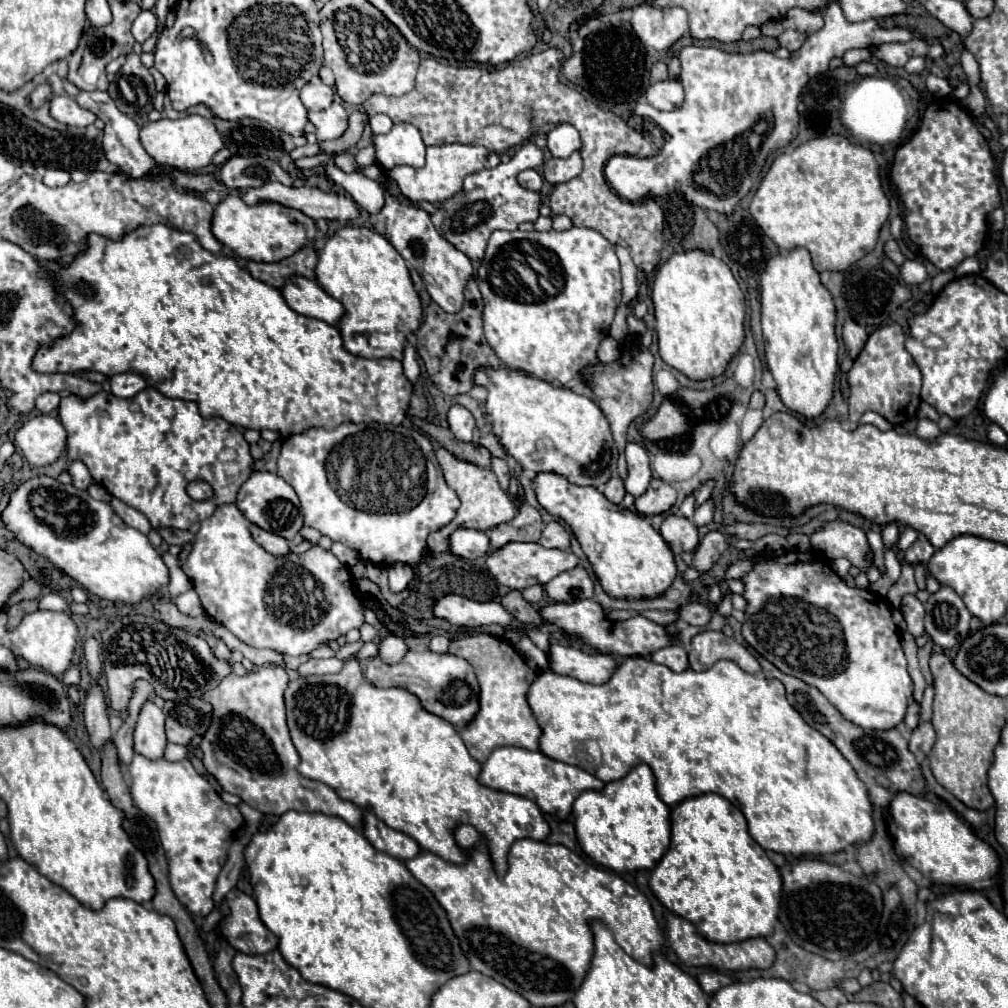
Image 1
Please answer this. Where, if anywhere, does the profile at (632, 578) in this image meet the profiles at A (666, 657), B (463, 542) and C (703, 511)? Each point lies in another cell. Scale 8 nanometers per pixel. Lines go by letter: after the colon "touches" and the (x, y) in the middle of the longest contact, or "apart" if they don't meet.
A: apart
B: apart
C: apart

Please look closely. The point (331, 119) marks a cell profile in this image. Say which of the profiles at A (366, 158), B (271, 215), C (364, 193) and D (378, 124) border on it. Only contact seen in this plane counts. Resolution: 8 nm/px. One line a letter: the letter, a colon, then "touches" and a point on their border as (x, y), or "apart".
A: apart
B: apart
C: apart
D: apart

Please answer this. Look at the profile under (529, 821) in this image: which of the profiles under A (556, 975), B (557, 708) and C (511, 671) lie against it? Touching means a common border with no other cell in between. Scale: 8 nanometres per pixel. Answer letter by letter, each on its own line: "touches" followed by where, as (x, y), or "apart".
A: touches (487, 848)
B: apart
C: touches (467, 747)

